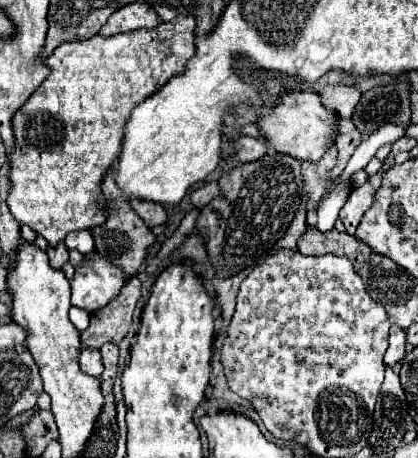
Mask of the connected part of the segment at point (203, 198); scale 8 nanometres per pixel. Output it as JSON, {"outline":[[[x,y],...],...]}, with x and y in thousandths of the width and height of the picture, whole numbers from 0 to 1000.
{"outline":[[[498,397],[498,402],[488,402],[483,410],[474,410],[474,415],[464,415],[464,419],[455,424],[455,441],[459,441],[464,454],[483,454],[483,450],[493,450],[517,424],[522,424],[522,402],[517,402],[517,397]]]}

